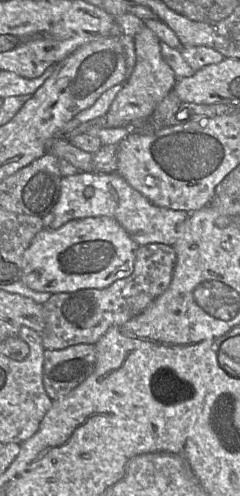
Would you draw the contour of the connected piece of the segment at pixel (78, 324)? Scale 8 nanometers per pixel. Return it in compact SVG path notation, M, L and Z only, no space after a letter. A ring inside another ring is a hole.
M150 243L136 251L130 276L116 280L103 289L86 288L75 292L52 294L42 304L45 326L41 332L45 350L64 349L76 344L95 344L109 328L141 314L170 285L176 253L172 245Z

